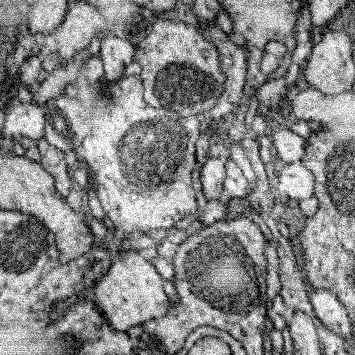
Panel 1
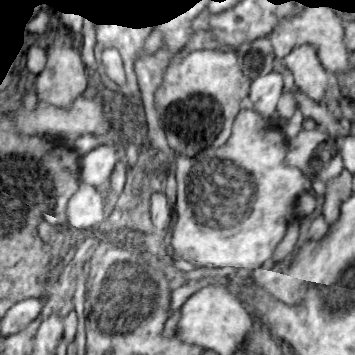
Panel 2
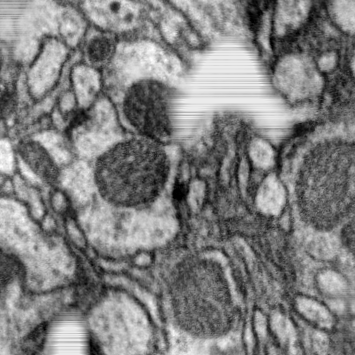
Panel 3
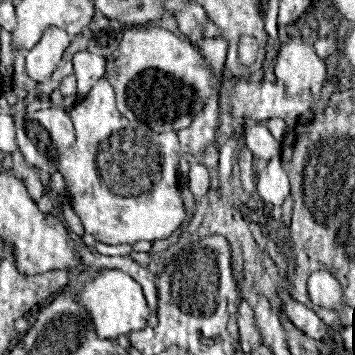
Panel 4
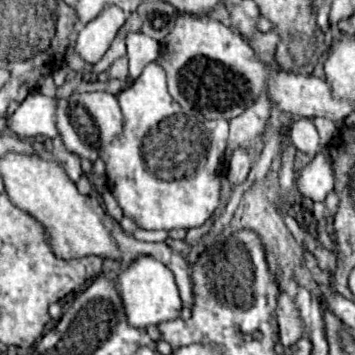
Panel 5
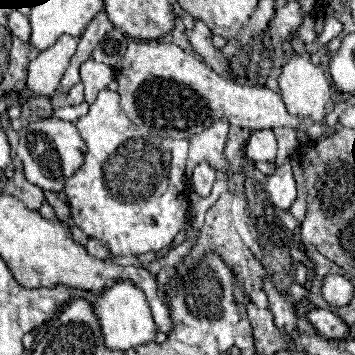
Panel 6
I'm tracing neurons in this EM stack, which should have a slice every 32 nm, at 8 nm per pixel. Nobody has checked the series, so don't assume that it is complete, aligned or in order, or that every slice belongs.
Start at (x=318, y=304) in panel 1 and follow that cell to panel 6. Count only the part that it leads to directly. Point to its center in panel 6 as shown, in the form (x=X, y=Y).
(x=330, y=325)

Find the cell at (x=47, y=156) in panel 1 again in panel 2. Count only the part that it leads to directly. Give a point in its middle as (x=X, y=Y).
(x=338, y=189)

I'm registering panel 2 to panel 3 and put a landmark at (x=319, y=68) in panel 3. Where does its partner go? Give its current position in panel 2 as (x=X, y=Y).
(x=43, y=67)

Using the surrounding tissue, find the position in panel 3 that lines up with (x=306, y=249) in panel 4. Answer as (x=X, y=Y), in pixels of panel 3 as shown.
(x=310, y=250)

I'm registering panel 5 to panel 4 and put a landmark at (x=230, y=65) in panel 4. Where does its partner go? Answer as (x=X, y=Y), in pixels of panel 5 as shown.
(x=278, y=59)

